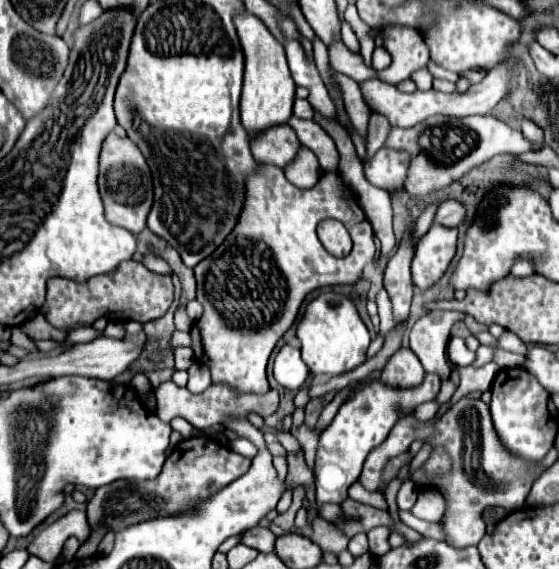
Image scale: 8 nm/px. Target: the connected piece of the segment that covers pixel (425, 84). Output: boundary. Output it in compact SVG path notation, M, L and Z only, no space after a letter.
M419 69L419 71L415 71L411 79L417 83L417 87L419 87L421 91L427 91L427 89L431 87L431 83L433 83L433 77L431 77L431 73L429 73L427 69Z

